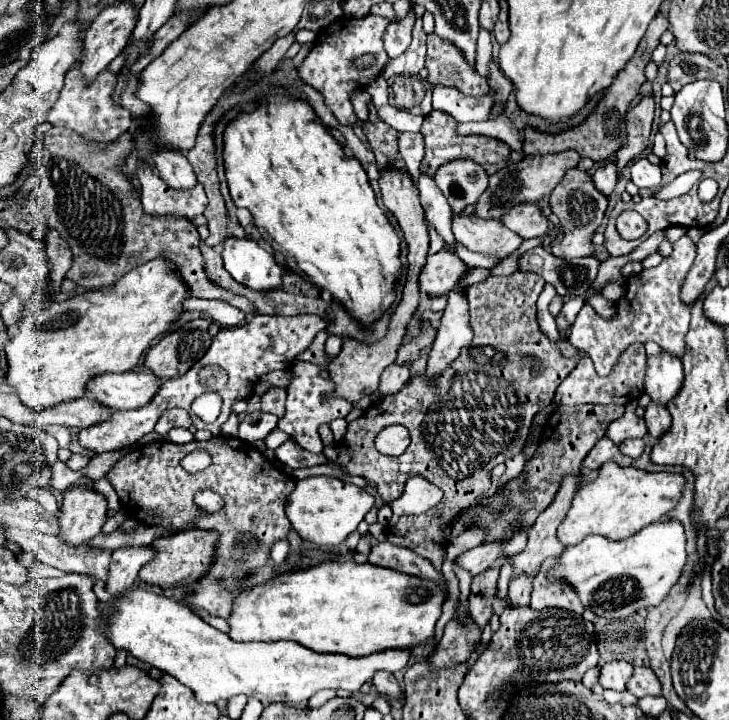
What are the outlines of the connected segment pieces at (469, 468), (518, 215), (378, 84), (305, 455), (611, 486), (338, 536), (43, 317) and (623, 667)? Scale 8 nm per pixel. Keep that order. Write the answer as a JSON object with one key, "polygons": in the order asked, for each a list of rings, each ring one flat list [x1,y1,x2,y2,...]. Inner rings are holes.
{"polygons":[[[514,272,512,276,490,276,482,284,474,284,468,288,466,298,470,302,470,326,474,330,474,340,468,348,460,352,460,356,450,364,450,368,434,380,434,386,430,386,426,376,418,376,410,380,398,394,382,398,374,402,358,420,348,424,348,432,344,440,340,442,340,456,336,464,348,472,362,476,366,480,376,482,378,494,382,494,384,502,392,502,398,498,398,490,404,488,406,480,410,476,422,476,428,478,430,484,438,486,444,492,444,498,438,506,428,510,428,514,420,516,400,516,394,530,388,532,388,540,400,546,406,546,420,556,428,558,436,570,442,568,444,560,444,528,466,508,476,504,482,494,490,490,490,472,494,466,506,462,514,454,518,454,524,448,526,436,530,432,534,416,552,402,556,388,560,382,576,368,576,364,584,358,582,352,574,358,566,358,560,354,560,348,556,342,552,342,538,326,536,322,536,300,544,288,544,278,532,272],[530,356,542,362,542,370,538,376,532,376,532,364,524,364,522,360],[390,424,402,424,410,430,412,444,402,456,384,456,374,448,374,438,378,432]],[[518,204,512,210,508,210,500,222,510,228,512,232,516,232,522,240,530,240,530,238,542,238,548,234,550,224,548,218,540,212,540,208,536,204]],[[379,76,376,78,376,80,366,86,366,90,372,96,374,106,388,104,388,83,383,77]],[[286,440,282,446,278,446,274,450,274,454,282,464,286,464,290,468,308,468,308,466,328,462,324,454,312,454,308,450,302,450,294,440]],[[606,462,594,482,586,484,574,496,574,504,566,520,558,526,558,538,564,546,574,546,590,534,598,534,610,540,630,538,642,526,658,522,680,500,684,478,680,474,666,472,642,472,632,466,622,468,616,462]],[[310,476,296,480,296,488,286,502,286,516,304,542,312,542,318,548,336,548,358,528,372,506,374,496,354,484,346,484,332,476]],[[154,258,130,270,112,288,78,294,64,302,54,302,40,312,28,314,20,322,18,332,12,334,4,346,8,358,6,384,12,386,20,402,24,402,34,412,82,398,86,392,86,384,94,376,104,372,130,372,134,366,138,366,140,356,152,346,152,342,160,334,166,334,168,328,178,320,182,312,182,302,188,296,188,288,184,286,176,270,164,258]],[[616,660,616,662,602,662,600,664,600,674,598,674,598,682,604,688,612,688,612,690,626,690,626,682,632,674,632,664]]]}

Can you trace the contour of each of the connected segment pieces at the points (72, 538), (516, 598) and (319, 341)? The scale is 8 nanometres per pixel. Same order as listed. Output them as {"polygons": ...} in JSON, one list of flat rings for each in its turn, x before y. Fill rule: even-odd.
{"polygons":[[[80,484,66,490,60,508,60,536,72,546,86,544,92,536,100,534,106,510,106,498,94,488]],[[528,576,516,578,510,582,506,604,508,606,528,606,530,604,530,592,532,592,532,580]],[[322,330,316,338,314,338,314,344,312,346,308,346,302,354,298,354,296,358,298,360,304,360,304,362,312,362,312,364,318,364,318,366,322,366,322,368,326,368,328,366,328,358,324,356,324,342,326,342,326,332]]]}

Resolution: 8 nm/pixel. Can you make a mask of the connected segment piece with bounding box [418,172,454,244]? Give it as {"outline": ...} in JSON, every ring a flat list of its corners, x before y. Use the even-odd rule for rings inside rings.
{"outline":[[420,172,418,190,420,190,420,200,422,200,422,206,424,206,424,212,426,212,426,220,436,228,436,232,444,238,446,244,452,244,454,242,452,230,450,230,452,210,450,210,446,198,444,198,444,194,438,190,434,178]]}

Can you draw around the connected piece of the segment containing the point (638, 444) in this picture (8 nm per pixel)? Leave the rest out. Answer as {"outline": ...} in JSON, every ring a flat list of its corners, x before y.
{"outline":[[626,440,626,442,620,442,620,452,622,454,628,454,632,460,640,458,642,450,644,450,644,440]]}

